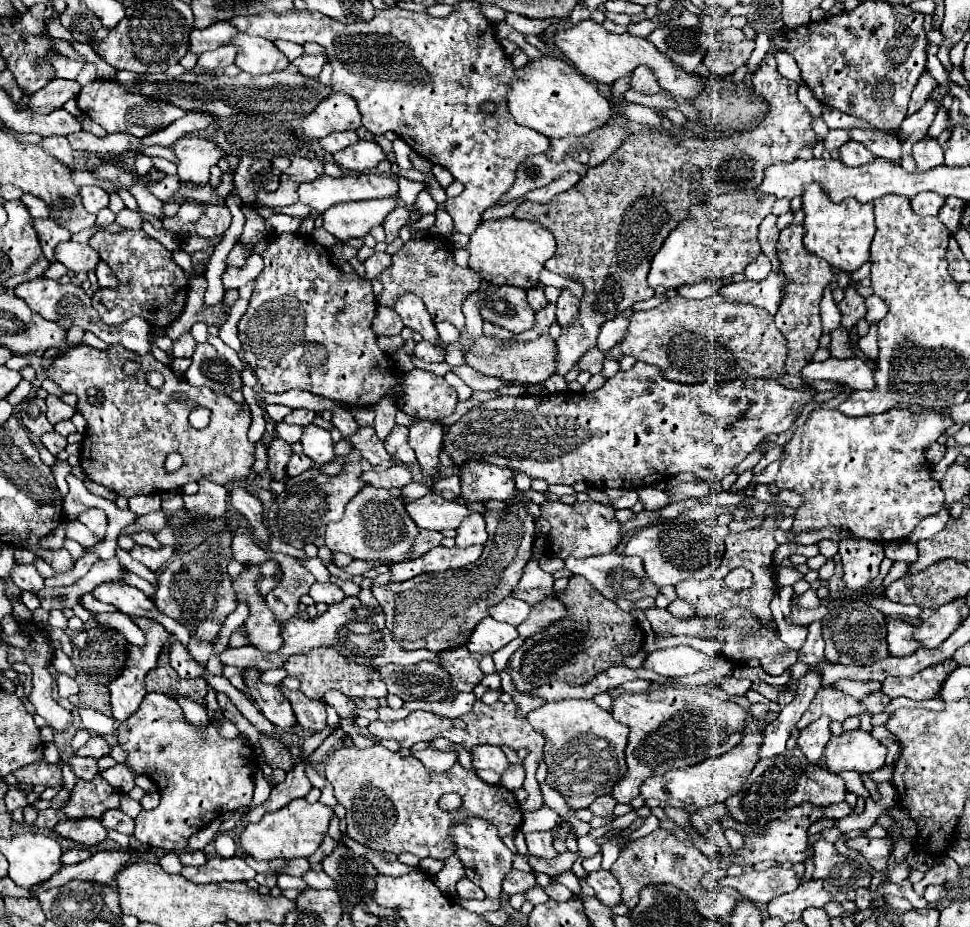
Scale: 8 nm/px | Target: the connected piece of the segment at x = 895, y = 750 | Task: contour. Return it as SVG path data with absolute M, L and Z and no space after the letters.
M883 739L880 741L883 745L885 745L888 749L888 753L886 756L886 765L893 765L900 755L900 747L897 743L890 739Z

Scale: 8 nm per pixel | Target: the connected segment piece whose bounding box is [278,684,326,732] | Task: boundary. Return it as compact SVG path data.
M278 684L284 698L292 704L292 710L296 714L296 720L302 728L320 732L326 726L326 704L322 700L312 700L304 696L300 690L288 690L282 684Z

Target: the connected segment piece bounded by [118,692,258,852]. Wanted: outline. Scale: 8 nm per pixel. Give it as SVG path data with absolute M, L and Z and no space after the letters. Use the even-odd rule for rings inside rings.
M148 692L134 716L130 720L122 722L118 726L120 738L118 744L126 750L126 766L134 774L144 774L150 776L158 784L160 792L160 804L158 808L146 812L142 810L136 818L136 830L134 836L140 844L148 844L152 848L164 848L168 852L182 852L188 844L188 838L196 834L198 830L206 828L212 820L220 818L220 812L226 810L238 810L242 806L248 806L252 802L252 792L254 792L254 774L258 772L258 756L248 742L246 734L238 734L232 740L226 740L218 732L220 724L210 722L204 730L198 730L194 724L190 724L184 718L182 708L178 702L166 694L160 692Z

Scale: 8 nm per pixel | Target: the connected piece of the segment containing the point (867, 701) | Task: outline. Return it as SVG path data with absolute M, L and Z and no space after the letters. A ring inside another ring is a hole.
M872 692L872 694L868 694L866 698L860 700L860 704L862 704L864 708L868 708L870 714L880 714L880 712L884 712L884 708L886 708L888 702L890 702L890 698L888 698L884 692Z

